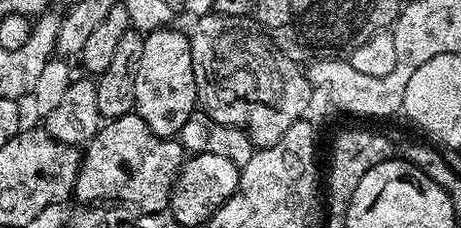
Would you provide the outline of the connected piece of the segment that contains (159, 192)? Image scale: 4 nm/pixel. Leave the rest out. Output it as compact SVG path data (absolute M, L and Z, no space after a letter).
M131 114L103 123L98 135L85 145L76 174L82 178L82 192L86 192L86 188L94 188L94 192L86 192L86 196L101 196L104 202L119 200L122 204L135 204L138 210L154 210L159 207L157 204L167 203L183 164L184 149L177 139L155 136L138 115Z

